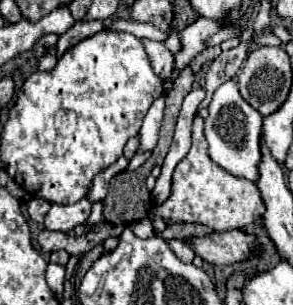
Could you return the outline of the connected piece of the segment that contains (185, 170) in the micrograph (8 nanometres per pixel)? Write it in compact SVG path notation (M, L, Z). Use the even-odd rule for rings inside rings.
M197 115L193 121L193 145L185 159L181 159L173 171L173 193L163 203L157 205L149 215L141 221L131 224L131 229L139 238L147 239L154 235L152 221L155 215L161 217L167 225L171 223L201 223L211 227L215 233L241 229L257 219L261 219L265 213L265 205L261 199L261 193L255 183L241 179L237 175L231 175L223 167L217 167L207 151L207 139L203 133L203 117Z

